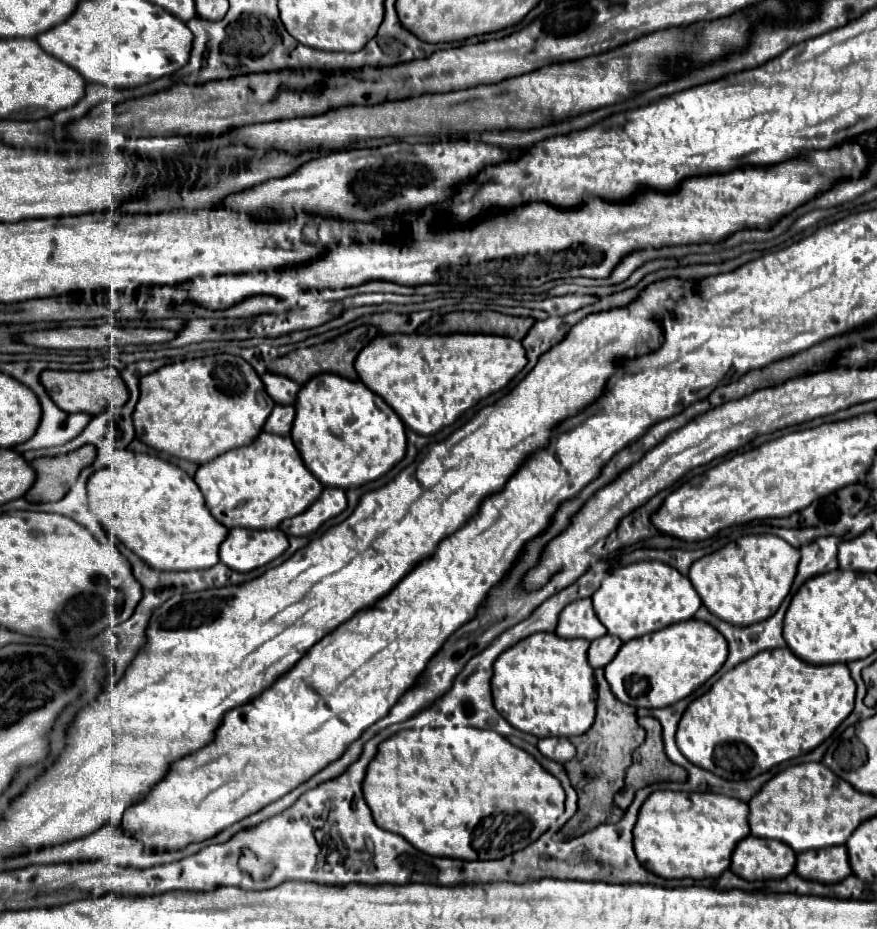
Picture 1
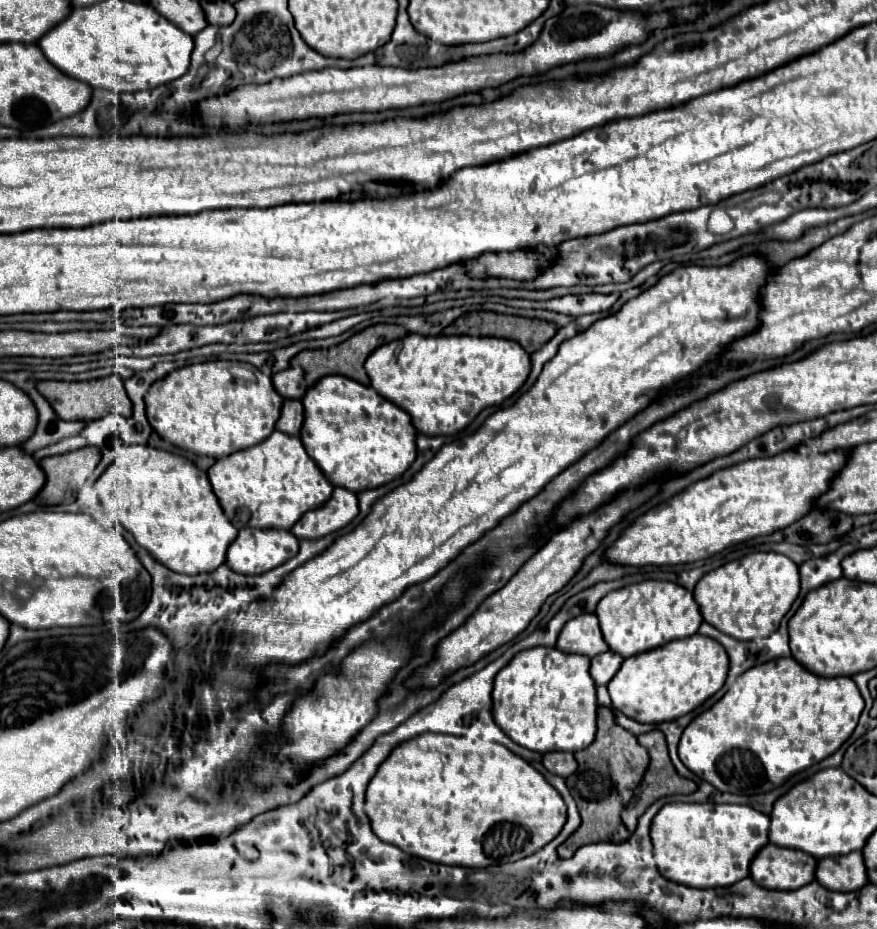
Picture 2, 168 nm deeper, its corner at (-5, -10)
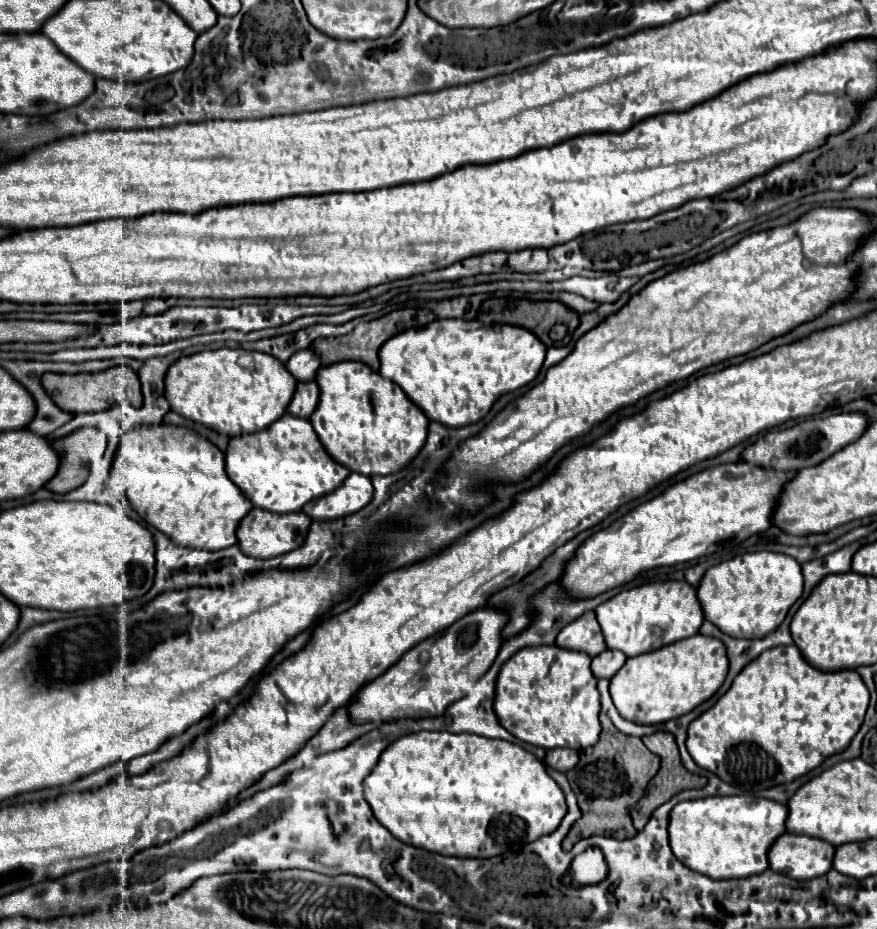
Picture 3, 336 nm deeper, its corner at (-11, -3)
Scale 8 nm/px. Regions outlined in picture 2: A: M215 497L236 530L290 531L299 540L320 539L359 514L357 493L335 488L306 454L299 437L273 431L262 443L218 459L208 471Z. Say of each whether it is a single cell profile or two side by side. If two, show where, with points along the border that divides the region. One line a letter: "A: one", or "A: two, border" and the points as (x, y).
A: two, border (335, 488), (322, 504), (308, 510), (289, 530)

